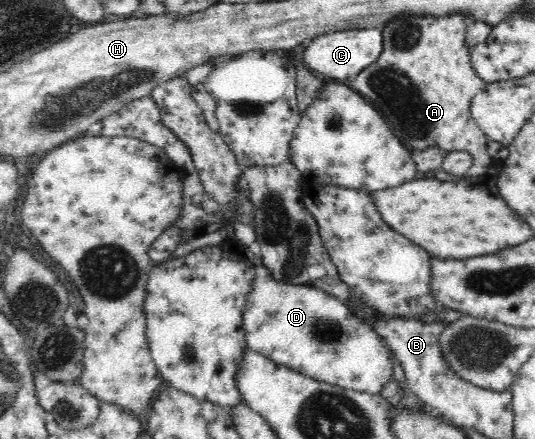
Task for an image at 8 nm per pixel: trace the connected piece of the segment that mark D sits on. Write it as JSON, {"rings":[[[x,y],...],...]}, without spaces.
{"rings":[[[259,266],[243,309],[246,346],[277,364],[311,378],[345,389],[380,394],[385,384],[394,378],[391,353],[380,336],[343,301],[307,284],[289,284],[275,280],[265,266]]]}

